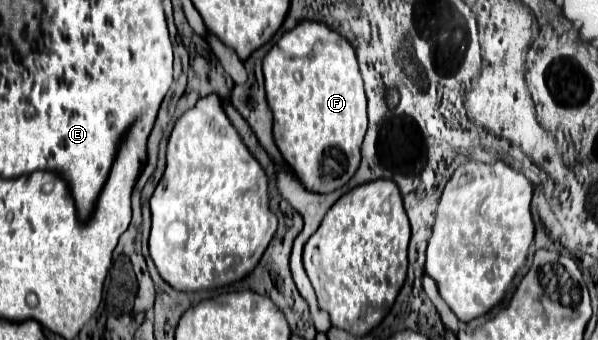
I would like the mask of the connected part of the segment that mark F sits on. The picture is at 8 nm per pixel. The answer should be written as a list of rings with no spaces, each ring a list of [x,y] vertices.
[[[303,20],[285,32],[275,50],[263,60],[265,90],[273,112],[273,138],[283,160],[293,168],[309,192],[327,194],[351,180],[361,162],[361,144],[367,132],[367,96],[353,46],[325,24]]]

